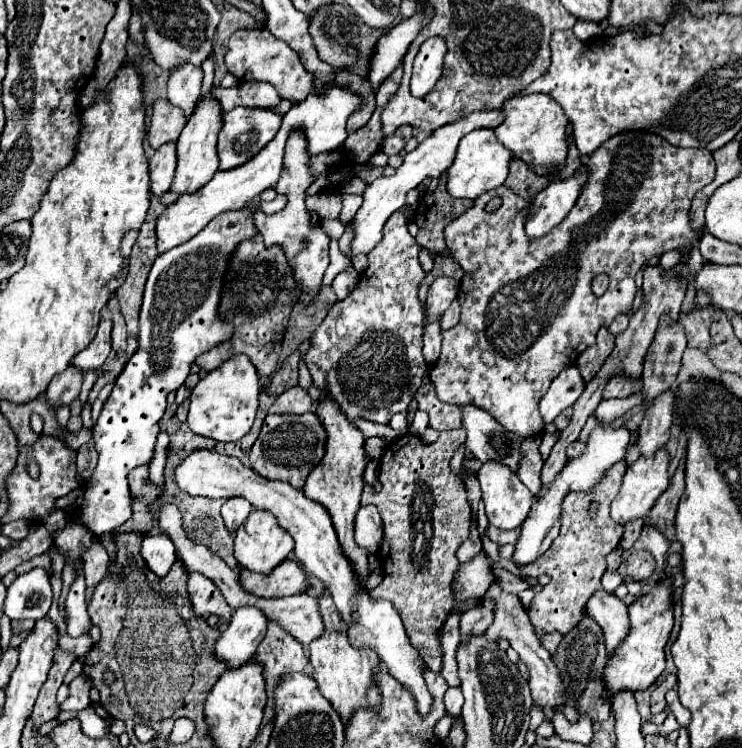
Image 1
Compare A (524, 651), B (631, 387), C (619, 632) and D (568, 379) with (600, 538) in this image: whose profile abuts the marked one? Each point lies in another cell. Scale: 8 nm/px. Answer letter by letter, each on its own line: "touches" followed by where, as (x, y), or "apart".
A: touches (530, 622)
B: apart
C: touches (589, 599)
D: apart

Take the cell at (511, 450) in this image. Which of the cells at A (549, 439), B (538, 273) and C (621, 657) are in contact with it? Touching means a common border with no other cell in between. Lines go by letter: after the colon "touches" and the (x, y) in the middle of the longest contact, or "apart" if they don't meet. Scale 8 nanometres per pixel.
A: apart
B: touches (495, 419)
C: apart

